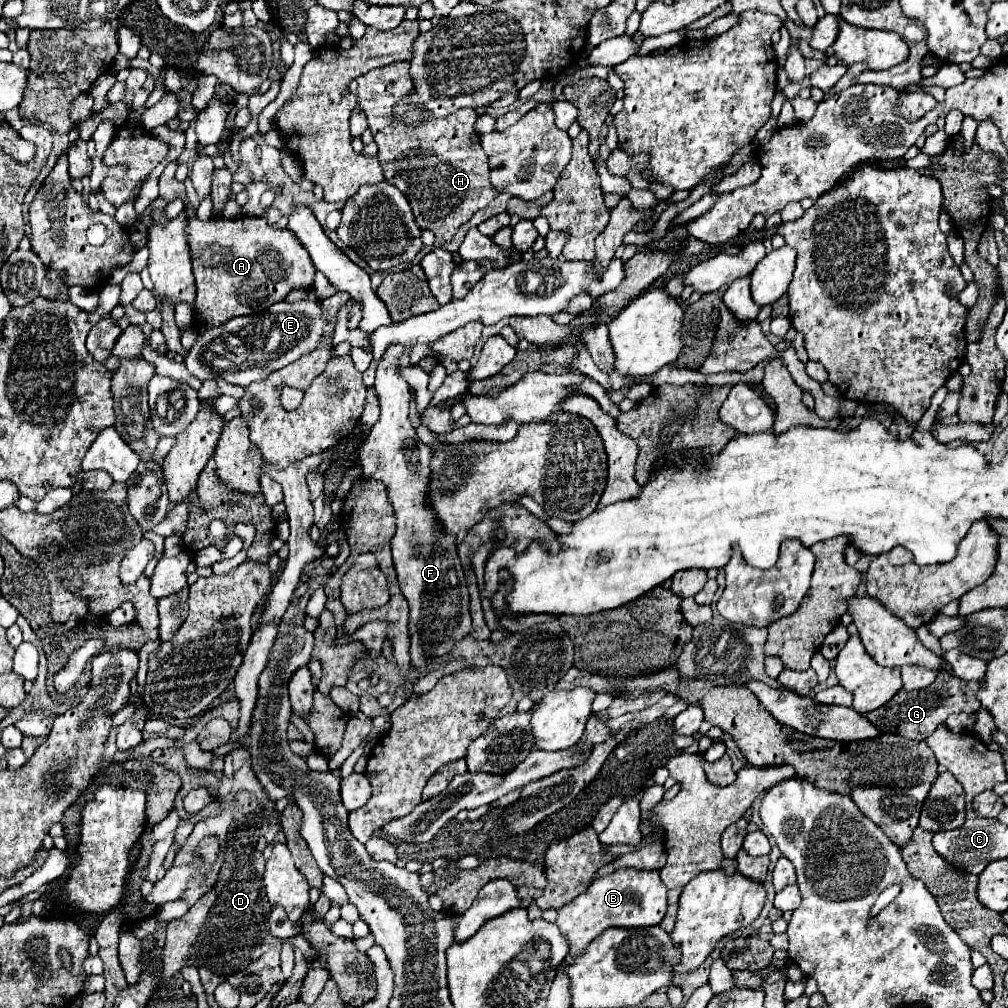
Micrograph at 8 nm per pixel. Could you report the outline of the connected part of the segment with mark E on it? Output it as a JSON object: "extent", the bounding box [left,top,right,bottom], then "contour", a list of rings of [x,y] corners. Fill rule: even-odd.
{"extent":[184,299,326,387],"contour":[[[302,299],[294,303],[278,301],[264,313],[232,317],[228,323],[200,335],[188,351],[184,365],[200,381],[220,377],[232,385],[248,387],[250,383],[266,379],[270,373],[294,363],[302,355],[312,353],[322,343],[324,325],[326,319],[318,299]]]}

